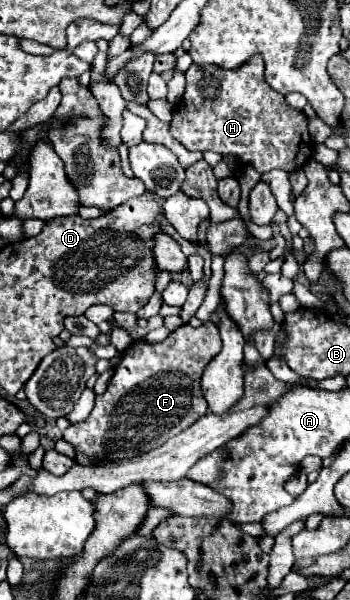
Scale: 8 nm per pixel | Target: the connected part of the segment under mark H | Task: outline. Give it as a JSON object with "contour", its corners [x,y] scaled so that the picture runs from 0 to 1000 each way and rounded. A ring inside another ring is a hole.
{"contour":[[[720,97],[680,117],[623,117],[623,110],[560,110],[549,107],[531,120],[531,153],[520,170],[497,180],[486,203],[486,223],[531,247],[589,253],[606,250],[634,260],[669,260],[691,277],[720,277],[737,290],[783,280],[834,287],[863,280],[897,253],[897,237],[880,223],[880,197],[869,187],[817,173],[811,160],[771,150],[754,133],[749,97]]]}

